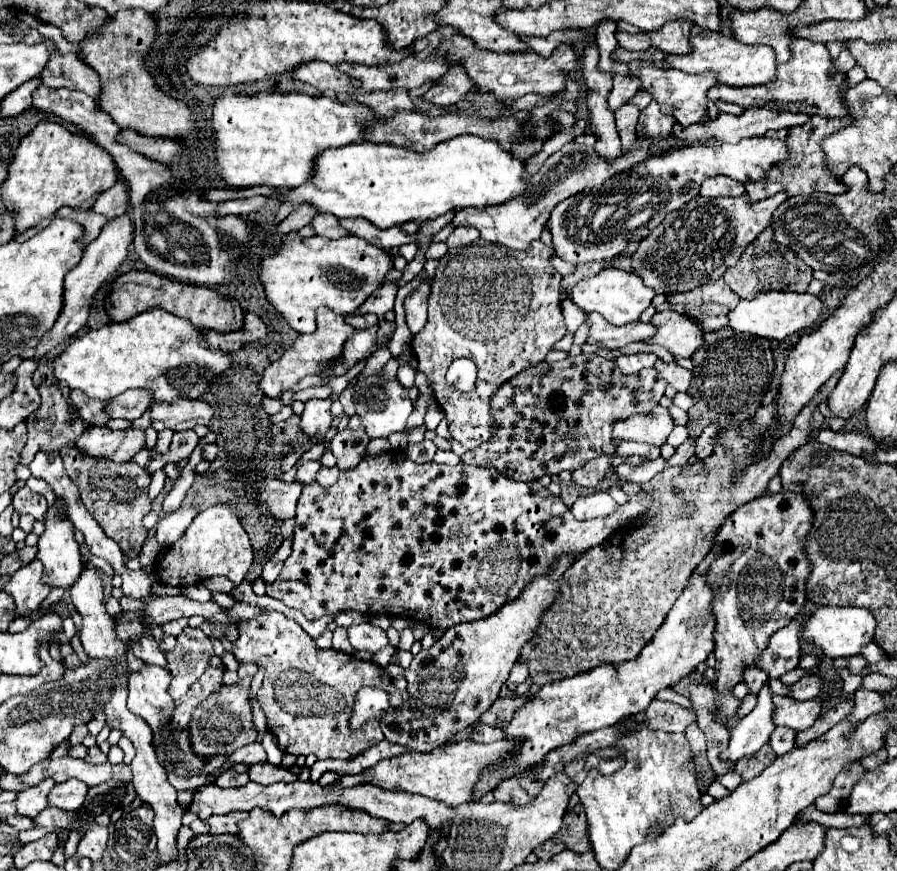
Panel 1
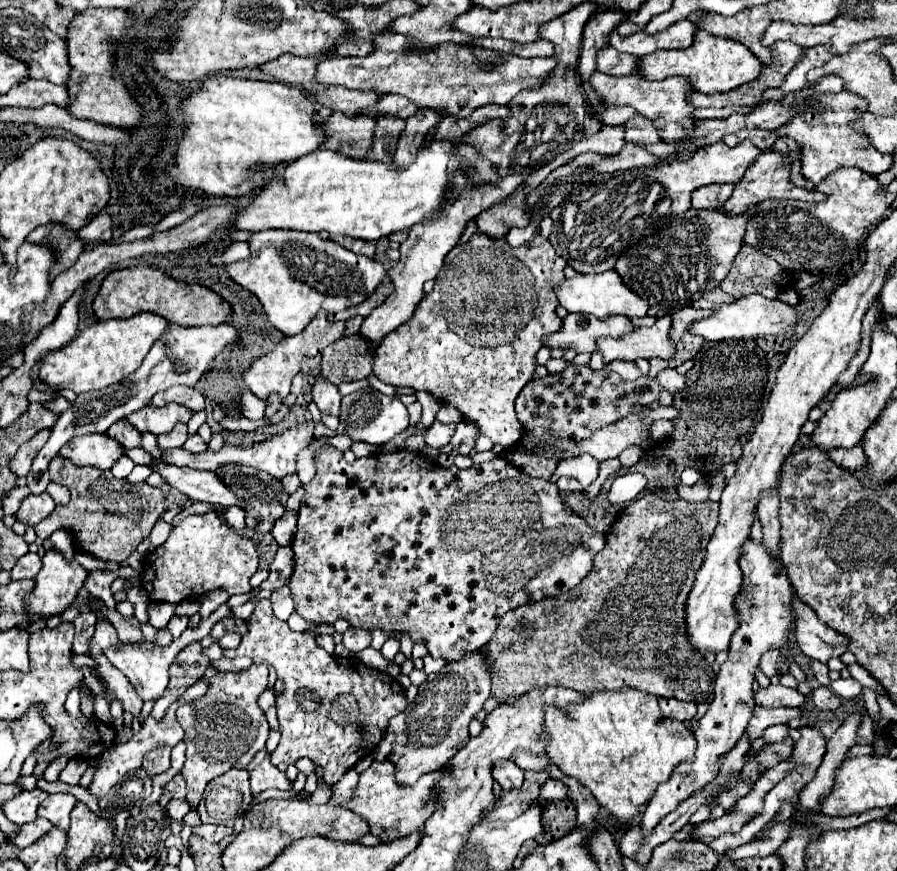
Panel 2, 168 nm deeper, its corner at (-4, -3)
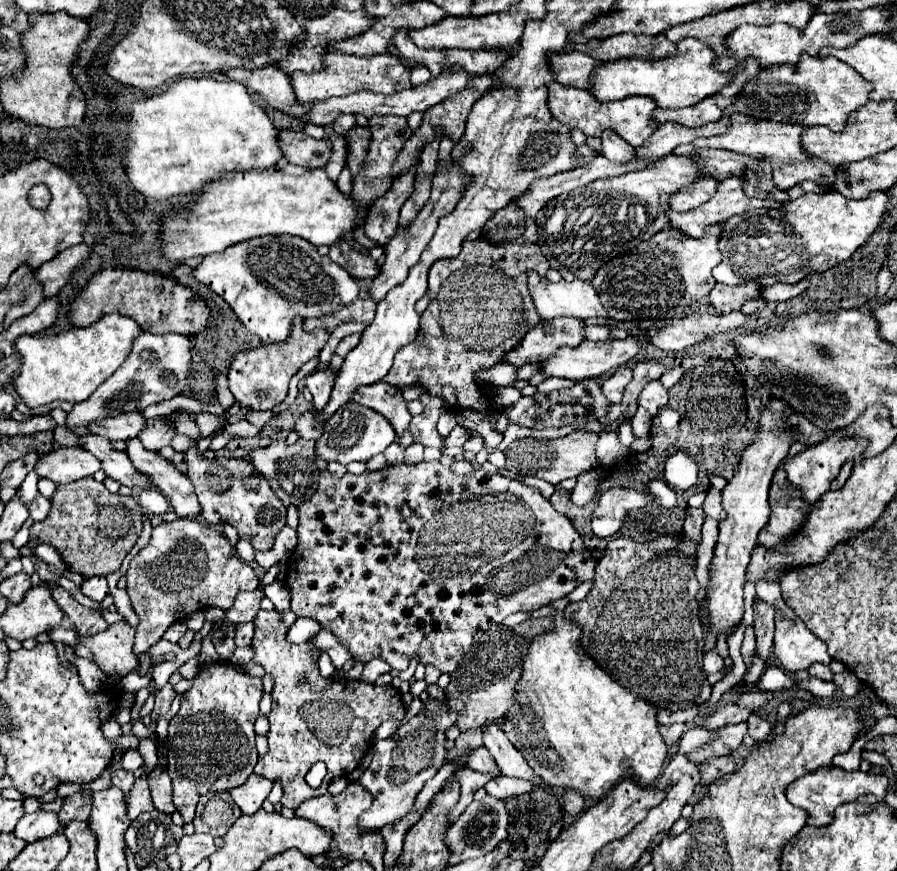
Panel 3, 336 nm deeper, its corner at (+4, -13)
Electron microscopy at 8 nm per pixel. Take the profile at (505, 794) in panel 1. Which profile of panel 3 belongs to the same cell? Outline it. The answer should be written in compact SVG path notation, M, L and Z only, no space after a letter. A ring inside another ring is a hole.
M480 746L480 748L476 748L476 750L470 752L470 756L468 756L468 768L474 768L474 770L486 772L486 774L494 774L494 778L500 776L500 770L498 770L496 762L492 760L492 754L484 746Z

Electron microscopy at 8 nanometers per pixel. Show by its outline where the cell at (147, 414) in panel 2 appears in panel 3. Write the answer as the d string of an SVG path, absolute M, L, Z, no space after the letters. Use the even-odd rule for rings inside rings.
M122 412L120 416L112 416L108 420L94 420L88 424L88 430L108 440L130 440L144 430L144 424L146 420L140 412Z

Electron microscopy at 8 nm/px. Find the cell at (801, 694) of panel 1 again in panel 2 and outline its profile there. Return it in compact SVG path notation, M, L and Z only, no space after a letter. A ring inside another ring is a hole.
M770 684L768 688L760 688L754 694L754 700L758 706L802 706L806 702L806 696L800 694L794 688L784 688L782 684L774 686Z

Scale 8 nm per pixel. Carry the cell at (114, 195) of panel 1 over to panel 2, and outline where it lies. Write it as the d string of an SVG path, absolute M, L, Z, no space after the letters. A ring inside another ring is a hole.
M102 210L88 226L80 228L78 232L86 244L90 244L94 240L108 240L108 238L112 238L112 216L106 210Z

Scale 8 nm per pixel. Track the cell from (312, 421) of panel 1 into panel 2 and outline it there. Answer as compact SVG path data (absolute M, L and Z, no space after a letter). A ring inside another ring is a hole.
M316 380L312 386L312 400L322 414L340 414L340 392L326 380Z

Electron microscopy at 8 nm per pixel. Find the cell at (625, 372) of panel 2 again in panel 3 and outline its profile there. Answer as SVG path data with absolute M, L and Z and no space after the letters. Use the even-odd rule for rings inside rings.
M620 368L614 376L610 376L610 378L602 384L602 392L604 392L604 396L608 398L610 404L620 404L624 386L626 386L630 380L632 380L632 370Z

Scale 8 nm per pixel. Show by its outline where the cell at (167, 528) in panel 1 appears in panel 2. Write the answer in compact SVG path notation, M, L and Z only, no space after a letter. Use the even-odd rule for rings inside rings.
M218 508L218 512L224 512L224 518L228 520L228 524L236 530L244 528L244 510L242 508Z

